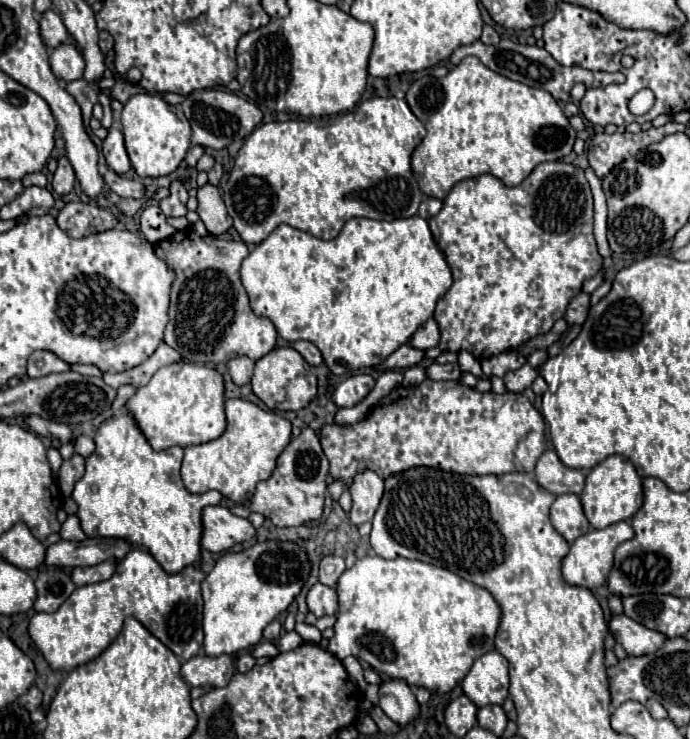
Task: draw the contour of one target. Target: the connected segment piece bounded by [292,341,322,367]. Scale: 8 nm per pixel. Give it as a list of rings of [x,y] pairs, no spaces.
[[[294,341],[292,343],[292,349],[296,349],[312,367],[314,365],[320,365],[322,363],[322,355],[320,351],[310,343],[310,341]]]

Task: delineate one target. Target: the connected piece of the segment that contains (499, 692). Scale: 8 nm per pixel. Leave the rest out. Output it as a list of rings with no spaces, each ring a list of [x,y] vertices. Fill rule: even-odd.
[[[498,651],[478,657],[462,681],[466,697],[470,697],[476,707],[502,705],[508,697],[508,687],[508,661]]]

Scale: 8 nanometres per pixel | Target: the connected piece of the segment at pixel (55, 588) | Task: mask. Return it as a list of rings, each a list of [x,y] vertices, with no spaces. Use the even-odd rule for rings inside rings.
[[[40,567],[36,589],[38,589],[38,599],[34,603],[34,609],[44,613],[54,613],[70,597],[70,593],[74,593],[76,585],[72,577],[62,569]]]

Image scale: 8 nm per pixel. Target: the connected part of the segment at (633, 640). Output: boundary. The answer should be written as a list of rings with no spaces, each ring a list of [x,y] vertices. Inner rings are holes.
[[[614,615],[608,623],[610,633],[616,643],[620,643],[628,655],[646,655],[662,647],[666,637],[658,631],[652,631],[626,615]]]

